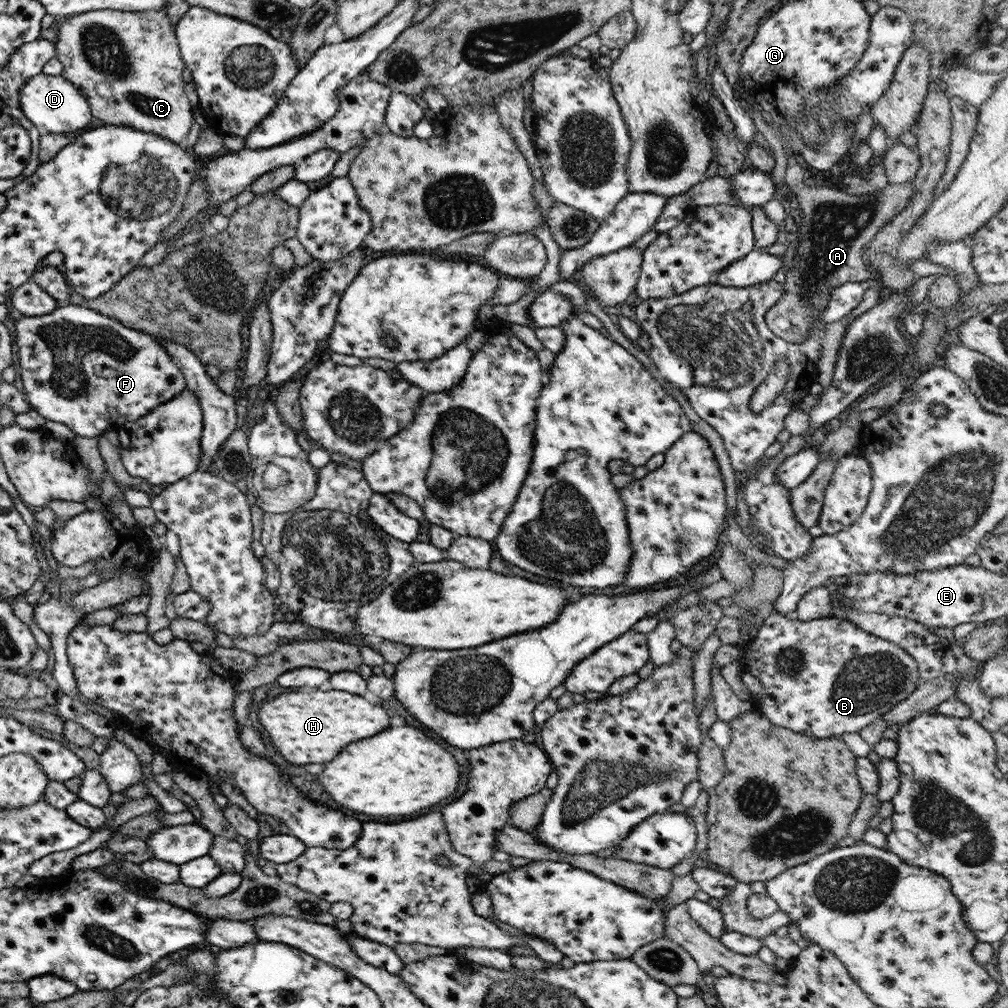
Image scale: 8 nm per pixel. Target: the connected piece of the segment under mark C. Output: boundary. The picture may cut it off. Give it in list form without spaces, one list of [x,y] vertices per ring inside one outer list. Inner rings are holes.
[[[111,9],[92,10],[67,15],[66,17],[58,17],[55,18],[54,22],[58,24],[58,26],[56,38],[52,42],[54,46],[53,57],[62,64],[62,71],[59,75],[66,78],[80,91],[81,96],[85,98],[85,102],[89,105],[89,111],[91,111],[91,116],[93,116],[93,122],[95,124],[138,129],[143,133],[155,134],[173,144],[182,144],[192,124],[192,107],[189,105],[189,100],[185,97],[185,93],[183,93],[184,81],[181,78],[181,70],[183,70],[184,64],[180,57],[176,36],[174,35],[174,27],[169,23],[169,19],[163,9],[160,11],[148,10],[139,12],[123,12]]]

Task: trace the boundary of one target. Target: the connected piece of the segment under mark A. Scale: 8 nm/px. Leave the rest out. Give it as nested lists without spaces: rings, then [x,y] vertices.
[[[797,164],[787,166],[785,172],[785,185],[789,186],[793,193],[797,206],[801,214],[801,220],[797,228],[797,248],[793,256],[793,264],[787,268],[782,283],[781,298],[772,304],[772,307],[764,314],[764,321],[767,328],[781,340],[792,344],[801,344],[808,337],[810,324],[814,318],[827,306],[830,295],[829,290],[837,288],[846,282],[869,281],[871,275],[865,269],[864,249],[866,243],[875,236],[875,233],[887,222],[890,221],[898,212],[901,212],[913,196],[913,179],[907,183],[890,184],[878,192],[870,195],[843,194],[837,190],[815,186],[805,186],[797,178]]]

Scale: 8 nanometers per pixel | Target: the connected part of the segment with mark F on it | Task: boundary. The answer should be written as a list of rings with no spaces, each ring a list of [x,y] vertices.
[[[59,305],[51,312],[42,314],[41,316],[28,317],[22,316],[13,324],[13,339],[17,344],[17,359],[19,364],[19,378],[21,381],[21,391],[25,395],[26,401],[30,408],[35,410],[39,416],[43,416],[51,422],[59,422],[69,427],[71,432],[76,436],[84,436],[85,438],[97,437],[102,432],[109,428],[117,429],[124,422],[135,420],[144,414],[147,414],[154,406],[160,405],[162,402],[168,401],[170,398],[181,393],[185,389],[185,379],[181,371],[171,357],[166,353],[166,350],[147,333],[131,329],[123,326],[119,321],[112,318],[107,318],[97,311],[91,310],[86,306],[79,305]]]

